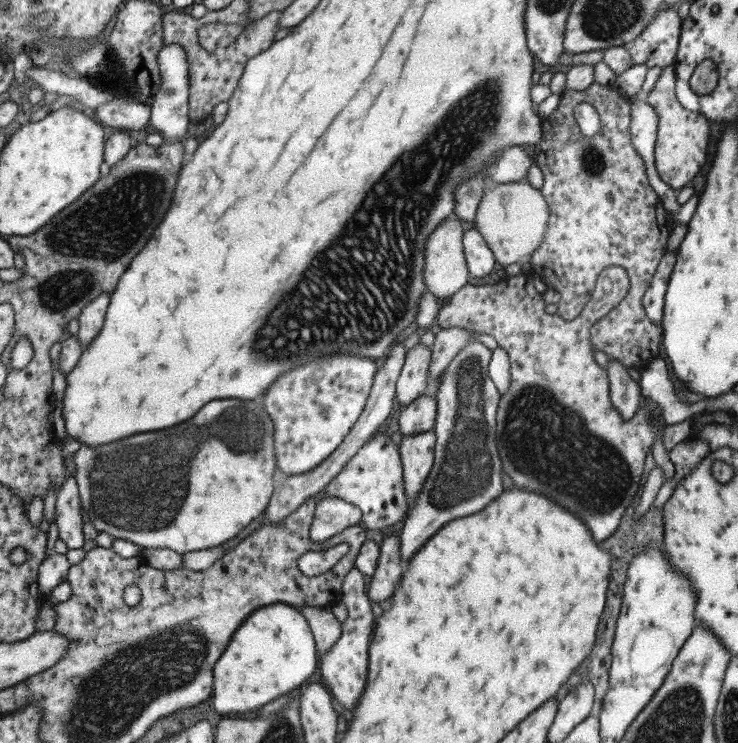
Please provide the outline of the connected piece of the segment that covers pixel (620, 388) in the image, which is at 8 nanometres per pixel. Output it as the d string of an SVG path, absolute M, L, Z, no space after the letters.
M608 359L606 375L608 376L608 395L611 404L619 411L623 422L628 422L635 415L637 407L640 406L639 385L629 377L627 368L617 359Z

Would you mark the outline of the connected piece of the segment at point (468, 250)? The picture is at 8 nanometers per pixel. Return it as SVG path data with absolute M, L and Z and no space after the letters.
M474 227L463 230L461 244L468 274L473 279L487 276L493 270L495 261L492 252L479 232Z

